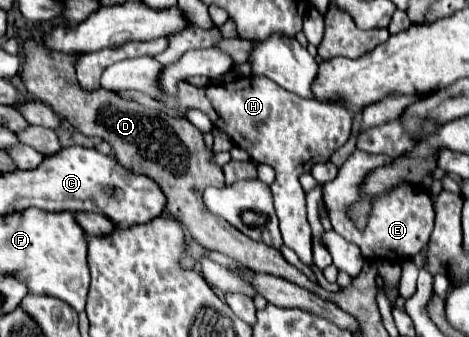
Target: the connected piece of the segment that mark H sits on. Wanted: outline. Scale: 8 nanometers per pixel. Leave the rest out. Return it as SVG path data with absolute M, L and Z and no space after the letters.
M238 76L236 82L225 85L198 87L180 84L180 96L160 100L168 108L188 110L198 108L206 114L212 124L224 130L234 144L244 148L254 162L268 164L276 172L276 182L270 184L274 196L276 216L284 244L290 246L304 264L312 264L312 230L306 220L306 198L298 182L298 176L310 172L312 164L328 162L332 152L338 150L350 136L352 114L338 104L326 104L318 100L306 100L288 90L276 86L270 78L260 76Z

